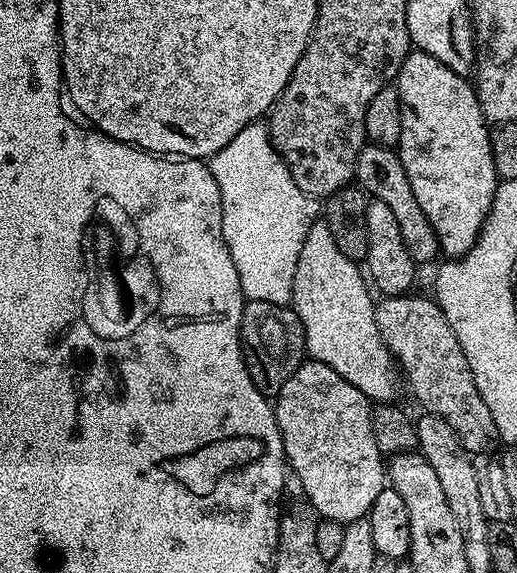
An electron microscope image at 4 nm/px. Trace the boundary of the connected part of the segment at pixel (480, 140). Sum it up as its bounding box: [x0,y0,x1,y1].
[396,49,500,257]

